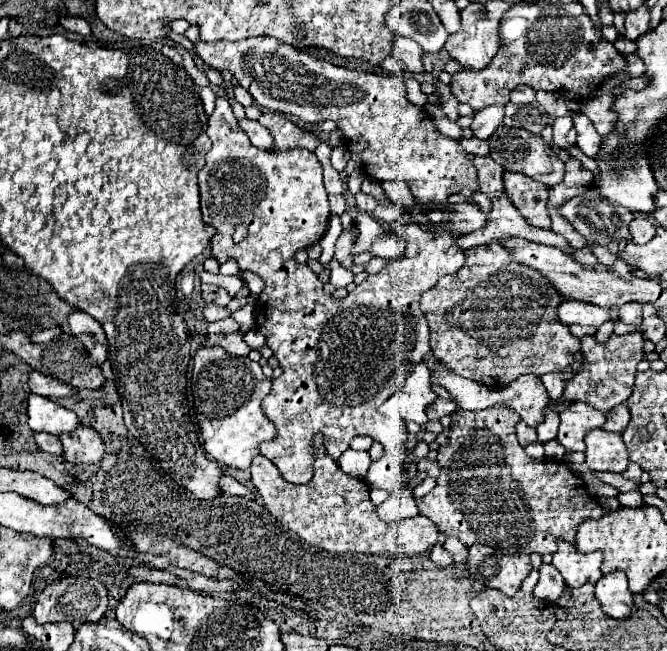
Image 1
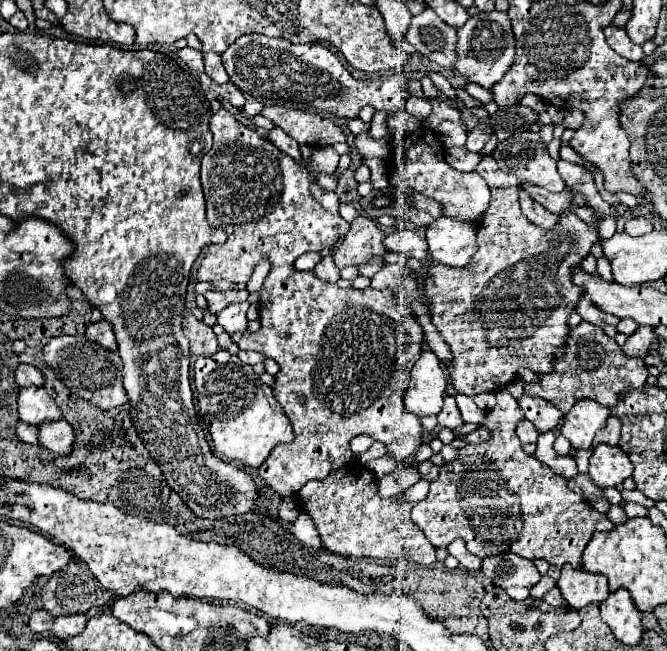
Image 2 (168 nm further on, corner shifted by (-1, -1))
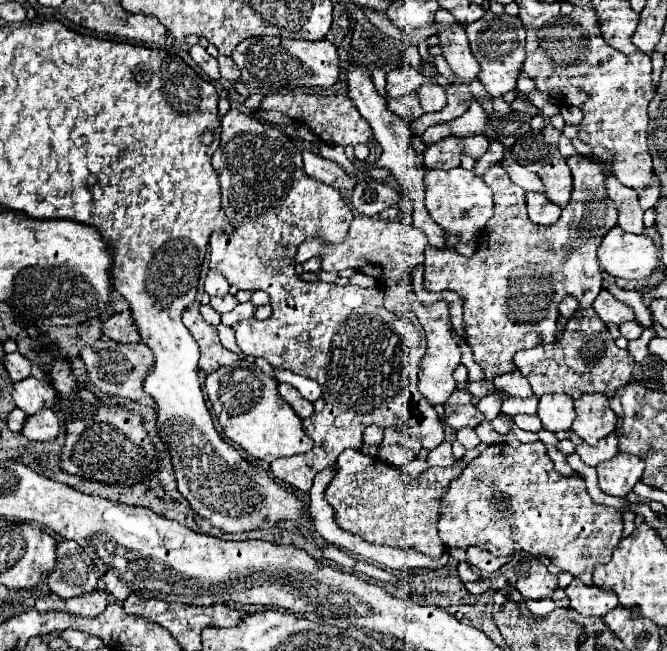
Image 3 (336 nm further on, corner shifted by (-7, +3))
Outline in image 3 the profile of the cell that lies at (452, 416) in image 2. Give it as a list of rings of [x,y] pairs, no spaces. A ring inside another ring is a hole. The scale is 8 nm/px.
[[[455,389],[445,403],[445,421],[455,431],[461,427],[477,427],[483,419],[475,407],[475,399],[463,389]]]

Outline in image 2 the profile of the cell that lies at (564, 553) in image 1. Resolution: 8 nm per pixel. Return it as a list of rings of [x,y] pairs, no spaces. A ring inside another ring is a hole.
[[[571,565],[561,569],[561,579],[557,581],[563,599],[573,609],[583,609],[587,605],[599,605],[609,597],[609,587],[605,575],[587,573],[583,569],[573,569]]]

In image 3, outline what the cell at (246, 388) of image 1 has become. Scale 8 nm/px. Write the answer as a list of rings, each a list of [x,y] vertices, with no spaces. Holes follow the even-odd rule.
[[[241,359],[237,365],[215,369],[205,377],[205,389],[223,429],[223,437],[241,445],[251,457],[271,463],[279,457],[305,453],[313,447],[313,441],[301,429],[301,417],[277,393],[277,381],[263,373],[255,363]],[[237,409],[249,411],[237,415]]]

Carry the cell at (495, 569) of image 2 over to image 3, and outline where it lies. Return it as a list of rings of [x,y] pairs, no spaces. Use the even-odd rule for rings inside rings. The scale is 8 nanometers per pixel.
[[[513,553],[513,559],[499,569],[509,581],[519,581],[519,593],[527,599],[551,597],[557,587],[557,575],[551,575],[537,557],[529,553]]]

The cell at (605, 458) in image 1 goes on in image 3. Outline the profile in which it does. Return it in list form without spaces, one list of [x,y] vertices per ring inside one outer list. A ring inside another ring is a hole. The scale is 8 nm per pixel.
[[[619,451],[615,457],[597,465],[599,487],[607,495],[625,497],[633,489],[633,485],[641,479],[643,471],[645,471],[643,459]]]

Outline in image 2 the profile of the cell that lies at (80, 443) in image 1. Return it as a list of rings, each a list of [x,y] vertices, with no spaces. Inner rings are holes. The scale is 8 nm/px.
[[[49,421],[49,423],[41,423],[39,433],[37,433],[39,445],[59,453],[59,455],[67,455],[71,453],[71,443],[73,443],[73,427],[67,421]]]

